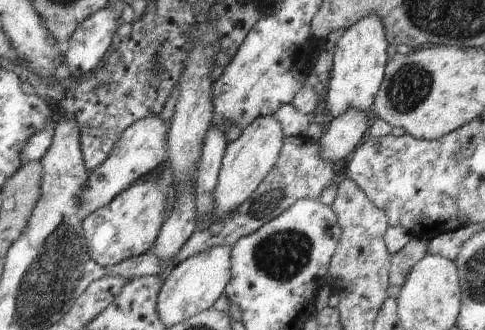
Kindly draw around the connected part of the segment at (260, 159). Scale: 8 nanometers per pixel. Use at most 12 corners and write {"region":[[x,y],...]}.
{"region":[[273,115],[226,145],[210,225],[240,207],[278,161]]}

